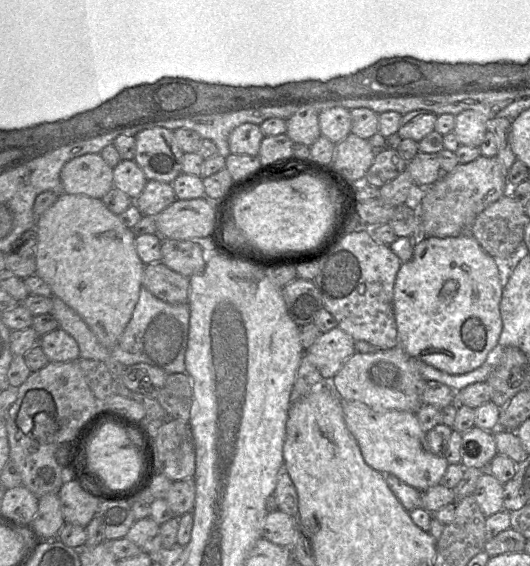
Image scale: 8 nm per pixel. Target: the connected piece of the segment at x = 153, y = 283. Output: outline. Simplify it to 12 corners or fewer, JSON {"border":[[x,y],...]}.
{"border":[[161,261],[145,266],[143,286],[169,304],[188,301],[189,278]]}

